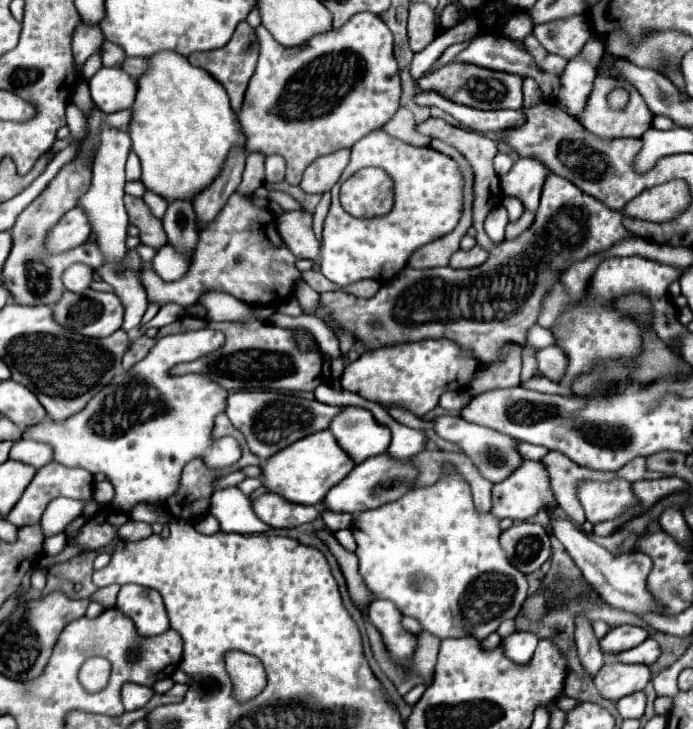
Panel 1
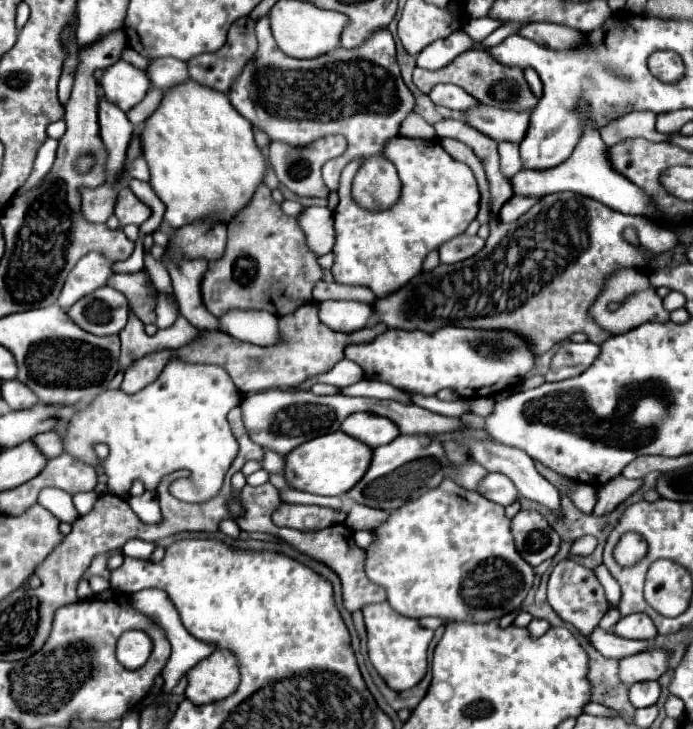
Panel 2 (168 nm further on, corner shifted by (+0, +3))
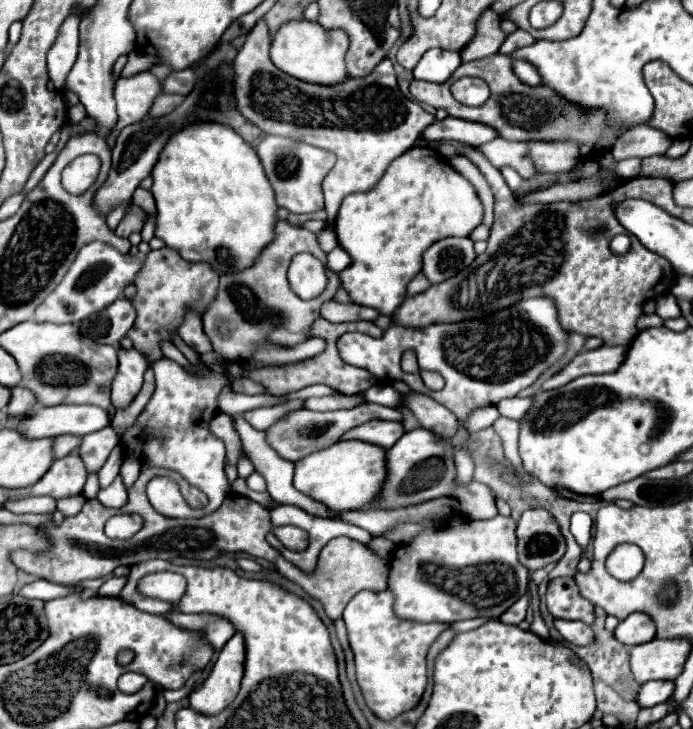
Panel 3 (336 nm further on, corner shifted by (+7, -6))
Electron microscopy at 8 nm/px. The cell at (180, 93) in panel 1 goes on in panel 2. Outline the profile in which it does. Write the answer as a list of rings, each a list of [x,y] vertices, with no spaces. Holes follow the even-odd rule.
[[[187,81],[175,89],[171,87],[161,107],[147,119],[143,159],[147,161],[151,171],[149,183],[167,207],[163,221],[171,229],[179,229],[203,219],[219,219],[221,223],[231,223],[223,221],[223,217],[233,215],[235,219],[249,205],[253,193],[263,183],[267,169],[267,163],[259,147],[255,145],[251,123],[233,109],[223,93],[209,91],[209,87],[199,87],[199,83],[193,81]]]

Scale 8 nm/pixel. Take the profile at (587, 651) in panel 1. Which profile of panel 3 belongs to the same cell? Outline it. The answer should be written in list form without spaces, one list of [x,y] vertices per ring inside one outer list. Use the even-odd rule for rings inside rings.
[[[562,576],[548,582],[546,606],[554,618],[562,620],[578,620],[592,626],[596,618],[594,606],[590,604],[590,600],[582,598],[582,594],[578,592],[578,584],[572,576]]]

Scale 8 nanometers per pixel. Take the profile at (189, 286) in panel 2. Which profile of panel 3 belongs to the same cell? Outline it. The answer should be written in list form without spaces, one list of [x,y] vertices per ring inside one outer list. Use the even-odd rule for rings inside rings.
[[[186,312],[186,320],[182,320],[182,324],[178,328],[178,334],[198,354],[204,354],[204,352],[212,350],[212,344],[202,330],[202,316],[198,316],[198,312]]]

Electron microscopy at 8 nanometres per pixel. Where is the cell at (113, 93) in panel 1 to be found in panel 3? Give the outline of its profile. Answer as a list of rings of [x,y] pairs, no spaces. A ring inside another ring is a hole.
[[[140,72],[128,78],[120,76],[114,84],[114,98],[118,104],[118,126],[110,134],[110,140],[114,140],[124,126],[142,120],[158,94],[160,80],[156,80],[150,72]]]

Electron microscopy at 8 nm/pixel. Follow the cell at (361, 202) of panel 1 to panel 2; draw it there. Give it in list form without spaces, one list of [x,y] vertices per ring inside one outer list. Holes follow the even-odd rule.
[[[261,17],[257,21],[257,53],[255,57],[243,67],[241,75],[233,81],[227,97],[231,105],[253,125],[261,127],[271,141],[283,141],[293,145],[309,145],[313,139],[319,139],[323,135],[335,135],[341,133],[347,137],[347,151],[339,159],[329,160],[322,167],[322,177],[331,192],[337,192],[341,173],[347,163],[359,159],[363,165],[353,179],[353,199],[365,209],[389,209],[395,199],[399,197],[401,183],[395,171],[395,165],[383,155],[383,147],[389,139],[399,135],[399,127],[415,109],[415,97],[411,97],[411,91],[401,79],[399,65],[395,59],[395,41],[391,33],[377,31],[377,35],[369,37],[369,43],[365,47],[357,47],[357,51],[345,51],[339,47],[337,51],[331,51],[329,55],[321,55],[317,59],[293,59],[279,51],[271,29],[269,29],[269,17]]]

